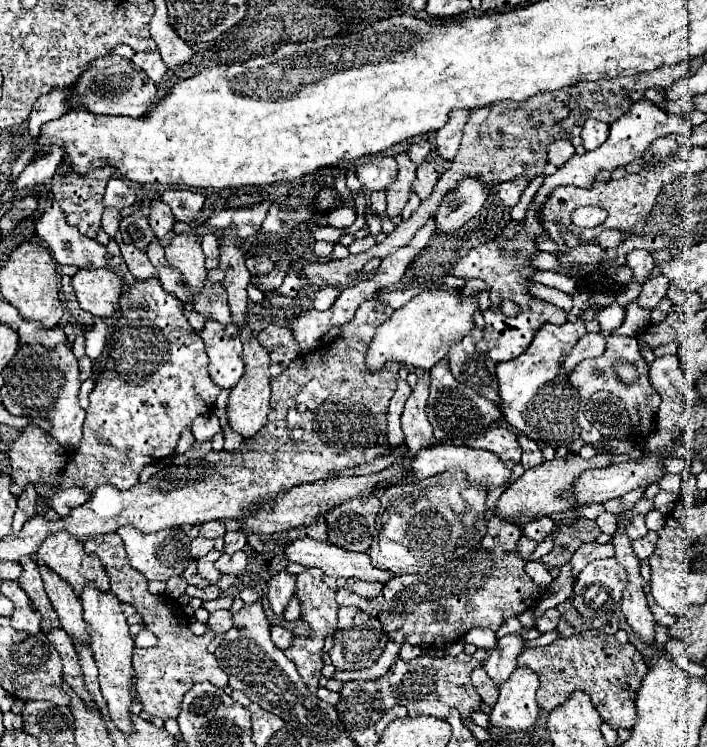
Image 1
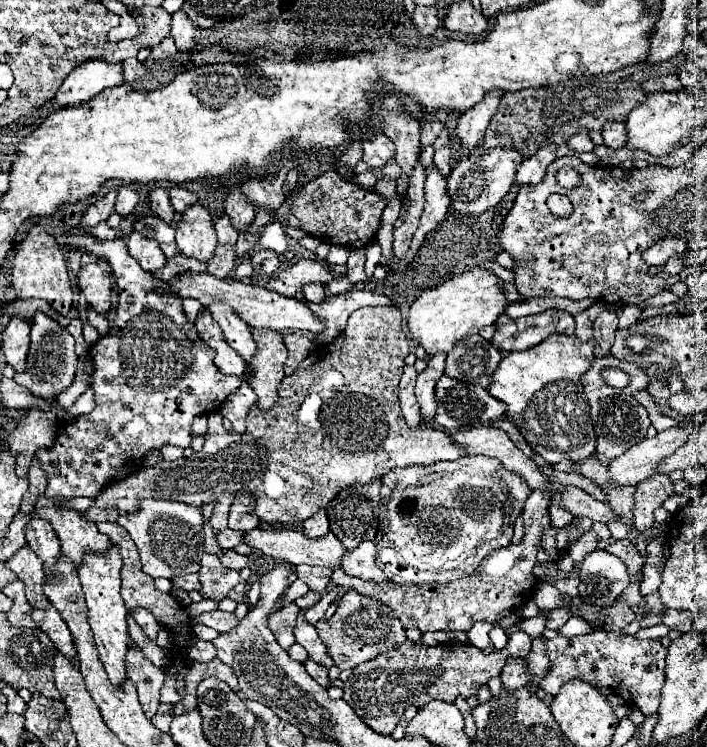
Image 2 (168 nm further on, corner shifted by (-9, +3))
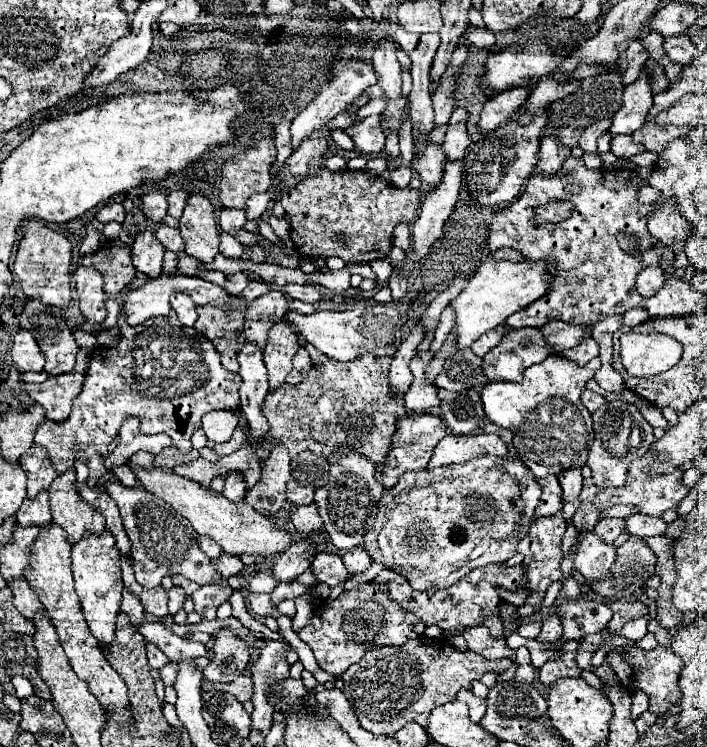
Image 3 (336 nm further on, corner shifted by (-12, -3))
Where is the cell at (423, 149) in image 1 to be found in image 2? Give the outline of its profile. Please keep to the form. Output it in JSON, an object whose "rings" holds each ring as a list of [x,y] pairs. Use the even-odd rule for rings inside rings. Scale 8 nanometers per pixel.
{"rings":[[[433,121],[433,123],[421,123],[421,147],[433,143],[439,135],[439,131],[445,127],[443,121]]]}

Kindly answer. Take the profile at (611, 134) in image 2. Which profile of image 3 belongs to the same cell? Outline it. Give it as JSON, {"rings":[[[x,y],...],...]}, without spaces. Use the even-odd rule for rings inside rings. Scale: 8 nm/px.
{"rings":[[[614,135],[612,137],[612,153],[616,157],[632,157],[640,151],[644,151],[644,147],[640,143],[636,145],[630,135]]]}

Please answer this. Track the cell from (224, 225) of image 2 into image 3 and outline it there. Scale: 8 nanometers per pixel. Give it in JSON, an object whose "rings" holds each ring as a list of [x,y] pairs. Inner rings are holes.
{"rings":[[[222,209],[220,211],[220,229],[228,235],[236,235],[242,231],[246,225],[246,215],[244,211],[232,211],[232,209]]]}

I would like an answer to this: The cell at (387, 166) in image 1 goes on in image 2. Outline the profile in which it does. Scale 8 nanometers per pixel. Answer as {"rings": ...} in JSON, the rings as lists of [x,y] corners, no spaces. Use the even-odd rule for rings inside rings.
{"rings":[[[383,133],[363,139],[363,161],[373,171],[379,171],[391,157],[395,157],[395,145]]]}

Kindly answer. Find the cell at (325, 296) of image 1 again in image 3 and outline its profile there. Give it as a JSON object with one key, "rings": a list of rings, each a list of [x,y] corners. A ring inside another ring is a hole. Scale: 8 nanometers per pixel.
{"rings":[[[290,283],[290,285],[286,285],[284,287],[284,291],[290,295],[290,297],[294,297],[294,299],[300,299],[300,301],[308,301],[308,303],[318,303],[320,299],[322,299],[322,287],[320,285],[294,285],[294,283]]]}

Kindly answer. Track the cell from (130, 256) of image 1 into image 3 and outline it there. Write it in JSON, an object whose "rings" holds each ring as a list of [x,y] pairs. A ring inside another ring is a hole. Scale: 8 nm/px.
{"rings":[[[142,231],[136,235],[132,243],[132,263],[136,271],[148,277],[158,277],[162,273],[162,257],[164,257],[164,247],[156,243],[152,231]]]}

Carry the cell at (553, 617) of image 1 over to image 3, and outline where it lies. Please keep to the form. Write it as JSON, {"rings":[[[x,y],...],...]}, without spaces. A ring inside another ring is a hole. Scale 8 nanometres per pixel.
{"rings":[[[550,615],[544,623],[542,623],[542,631],[540,635],[536,637],[540,643],[544,641],[554,641],[554,639],[560,639],[562,637],[562,623],[560,623],[560,617],[558,615]]]}

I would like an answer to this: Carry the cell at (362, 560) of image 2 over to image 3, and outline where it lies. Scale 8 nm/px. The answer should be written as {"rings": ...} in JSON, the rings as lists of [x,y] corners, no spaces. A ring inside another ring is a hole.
{"rings":[[[360,547],[348,551],[348,553],[342,557],[342,561],[344,561],[348,573],[364,573],[364,571],[368,571],[370,565],[372,565],[370,555],[368,555],[364,549],[360,549]]]}

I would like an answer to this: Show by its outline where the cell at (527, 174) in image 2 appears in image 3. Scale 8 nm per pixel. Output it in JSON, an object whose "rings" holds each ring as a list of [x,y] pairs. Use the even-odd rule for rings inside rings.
{"rings":[[[552,135],[548,139],[542,139],[540,143],[540,159],[536,163],[536,173],[556,175],[562,169],[562,163],[570,155],[568,147],[562,147],[562,143]]]}

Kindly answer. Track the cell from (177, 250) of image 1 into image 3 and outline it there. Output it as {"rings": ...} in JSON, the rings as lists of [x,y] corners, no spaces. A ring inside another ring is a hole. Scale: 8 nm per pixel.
{"rings":[[[190,195],[184,215],[180,217],[180,233],[186,241],[186,253],[210,263],[218,255],[218,227],[214,221],[214,207],[202,195]]]}

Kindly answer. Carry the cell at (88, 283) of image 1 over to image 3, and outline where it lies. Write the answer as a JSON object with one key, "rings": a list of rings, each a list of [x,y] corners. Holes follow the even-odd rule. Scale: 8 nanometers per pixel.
{"rings":[[[80,265],[76,271],[76,291],[80,311],[88,321],[102,323],[106,319],[106,293],[102,289],[102,275],[94,267]]]}

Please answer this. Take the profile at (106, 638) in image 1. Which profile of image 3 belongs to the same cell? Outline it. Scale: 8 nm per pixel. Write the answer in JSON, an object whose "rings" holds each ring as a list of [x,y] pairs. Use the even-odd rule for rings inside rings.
{"rings":[[[84,535],[80,543],[72,547],[72,571],[74,571],[74,583],[76,593],[82,603],[82,611],[86,617],[86,623],[92,631],[92,635],[98,639],[100,649],[108,651],[108,647],[114,643],[116,633],[116,617],[120,613],[122,603],[122,577],[120,577],[120,553],[116,549],[114,537],[108,535]]]}

